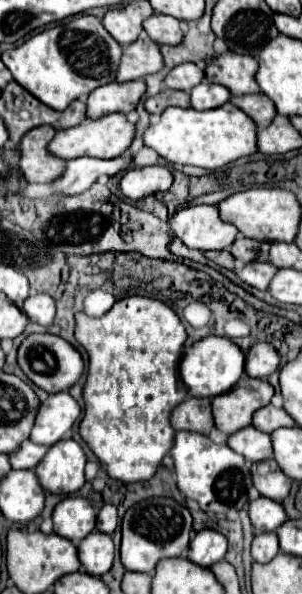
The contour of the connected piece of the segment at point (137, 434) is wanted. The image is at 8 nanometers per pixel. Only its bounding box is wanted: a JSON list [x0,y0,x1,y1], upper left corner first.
[75,297,187,483]

